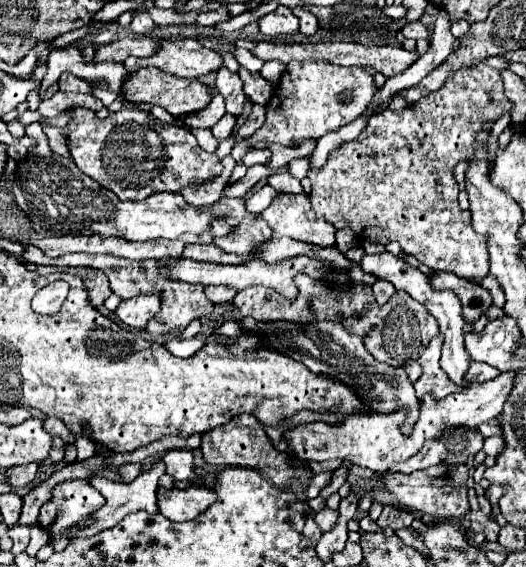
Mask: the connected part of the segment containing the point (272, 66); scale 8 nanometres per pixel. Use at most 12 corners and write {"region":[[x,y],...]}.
{"region":[[265,62],[261,76],[271,84],[279,80],[285,64]]}

